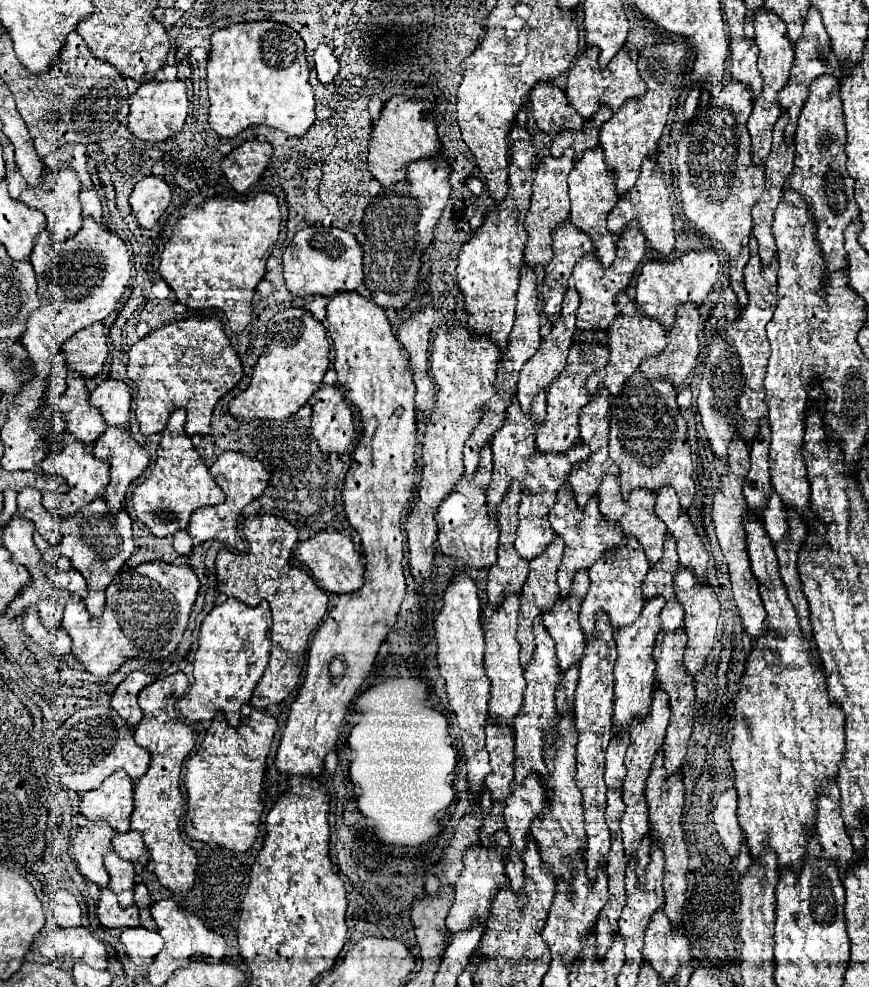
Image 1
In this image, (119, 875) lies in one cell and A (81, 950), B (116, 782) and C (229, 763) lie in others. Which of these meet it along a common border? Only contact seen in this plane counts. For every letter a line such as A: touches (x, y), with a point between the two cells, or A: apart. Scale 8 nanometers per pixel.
A: apart
B: apart
C: apart

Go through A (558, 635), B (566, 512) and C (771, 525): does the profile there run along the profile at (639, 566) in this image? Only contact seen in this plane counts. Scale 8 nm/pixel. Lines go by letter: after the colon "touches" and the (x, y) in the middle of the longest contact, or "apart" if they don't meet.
A: touches (582, 604)
B: touches (607, 554)
C: apart

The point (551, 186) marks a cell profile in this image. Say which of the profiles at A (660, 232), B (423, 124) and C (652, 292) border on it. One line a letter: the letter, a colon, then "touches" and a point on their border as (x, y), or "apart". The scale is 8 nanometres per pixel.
A: apart
B: apart
C: apart

